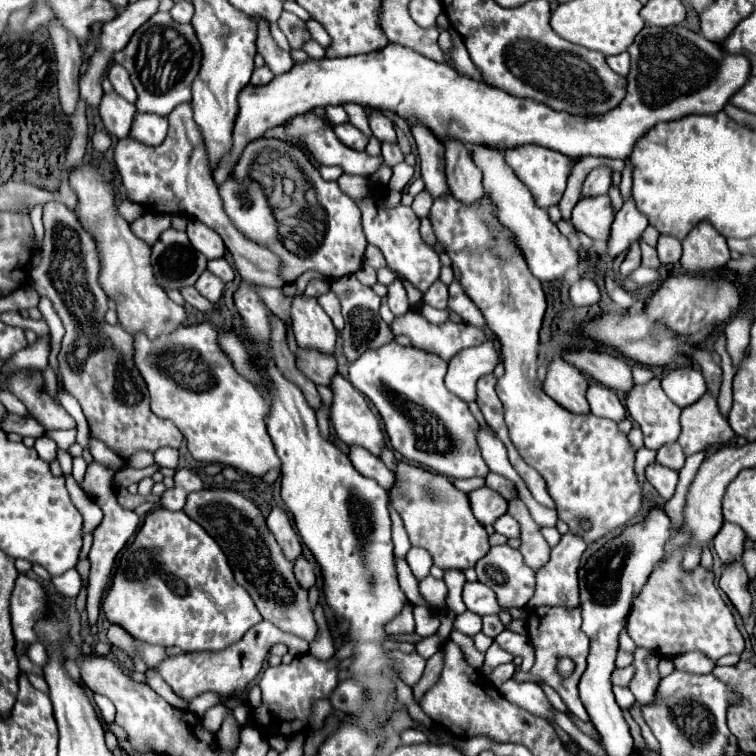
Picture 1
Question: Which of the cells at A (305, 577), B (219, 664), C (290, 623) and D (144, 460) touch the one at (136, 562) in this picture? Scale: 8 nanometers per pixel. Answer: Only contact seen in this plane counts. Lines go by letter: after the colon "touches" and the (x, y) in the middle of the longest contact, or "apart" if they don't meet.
A: apart
B: touches (227, 646)
C: touches (227, 561)
D: apart

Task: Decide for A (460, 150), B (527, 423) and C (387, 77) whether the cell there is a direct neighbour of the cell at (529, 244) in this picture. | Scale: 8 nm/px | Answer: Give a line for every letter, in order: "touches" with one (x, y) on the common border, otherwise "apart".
A: touches (478, 168)
B: touches (512, 238)
C: touches (487, 145)

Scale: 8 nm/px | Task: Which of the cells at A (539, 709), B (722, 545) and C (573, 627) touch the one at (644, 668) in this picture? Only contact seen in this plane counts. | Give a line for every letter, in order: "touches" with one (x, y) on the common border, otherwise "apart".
A: apart
B: apart
C: apart

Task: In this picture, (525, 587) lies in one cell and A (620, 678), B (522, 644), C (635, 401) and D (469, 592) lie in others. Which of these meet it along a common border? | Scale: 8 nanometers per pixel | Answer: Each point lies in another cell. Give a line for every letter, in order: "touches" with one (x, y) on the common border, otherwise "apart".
A: apart
B: apart
C: apart
D: touches (493, 593)

